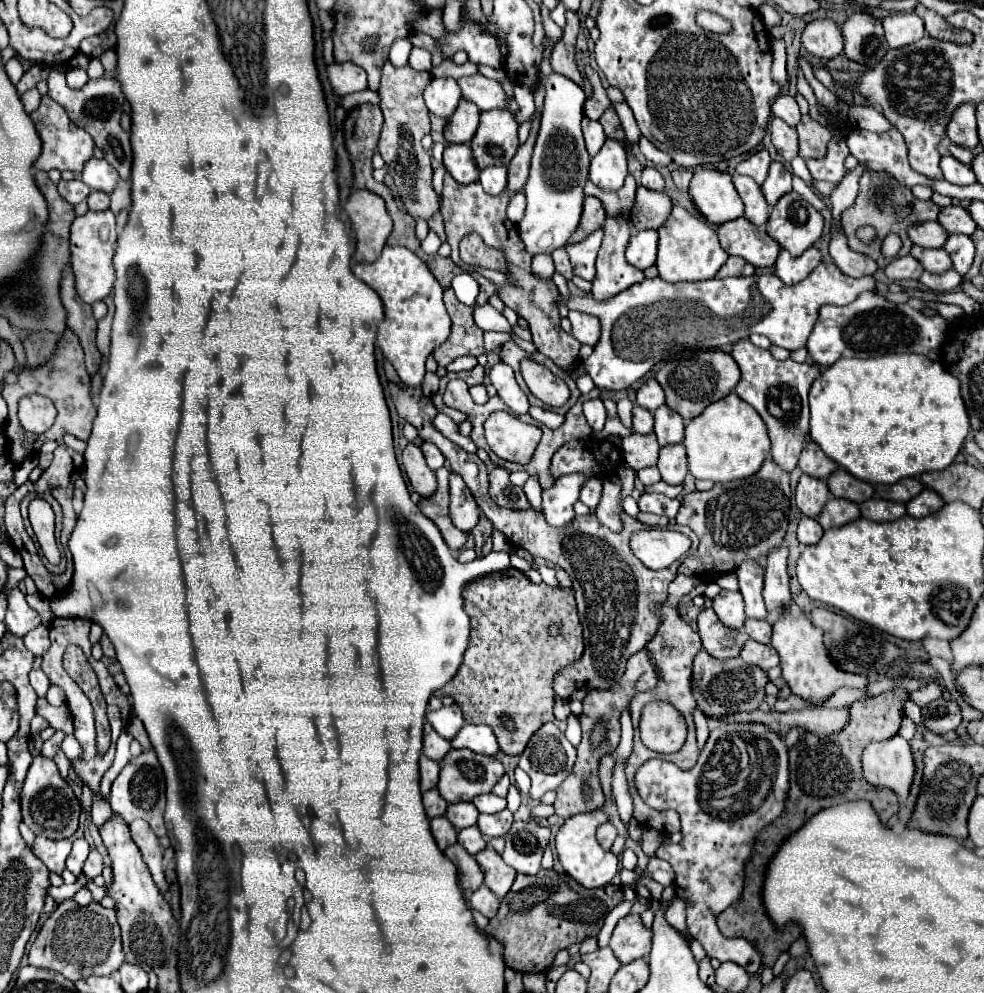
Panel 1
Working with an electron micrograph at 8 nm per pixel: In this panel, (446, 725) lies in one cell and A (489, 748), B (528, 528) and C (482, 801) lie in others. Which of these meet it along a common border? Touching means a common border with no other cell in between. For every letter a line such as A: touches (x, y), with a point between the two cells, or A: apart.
A: touches (457, 732)
B: apart
C: apart

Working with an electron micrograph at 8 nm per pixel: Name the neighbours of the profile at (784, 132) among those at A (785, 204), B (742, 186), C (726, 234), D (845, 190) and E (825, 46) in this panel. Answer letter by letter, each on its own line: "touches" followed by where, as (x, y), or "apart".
A: apart
B: apart
C: apart
D: apart
E: apart

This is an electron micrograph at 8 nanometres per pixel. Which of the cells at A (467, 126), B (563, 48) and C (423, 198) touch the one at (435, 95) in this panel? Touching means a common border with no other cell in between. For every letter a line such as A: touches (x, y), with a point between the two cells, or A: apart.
A: touches (454, 110)
B: apart
C: touches (423, 97)

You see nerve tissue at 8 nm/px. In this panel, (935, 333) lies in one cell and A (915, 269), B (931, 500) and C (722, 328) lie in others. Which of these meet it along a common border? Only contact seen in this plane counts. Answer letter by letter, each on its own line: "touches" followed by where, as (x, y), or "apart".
A: apart
B: apart
C: touches (833, 305)

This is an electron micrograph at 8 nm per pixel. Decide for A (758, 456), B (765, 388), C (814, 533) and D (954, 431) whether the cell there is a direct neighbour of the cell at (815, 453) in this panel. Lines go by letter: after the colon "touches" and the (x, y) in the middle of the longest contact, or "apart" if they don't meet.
A: apart
B: touches (800, 453)
C: apart
D: touches (825, 453)

